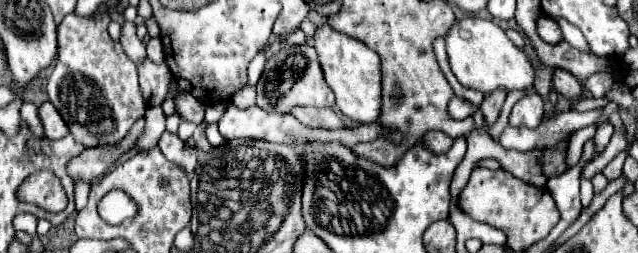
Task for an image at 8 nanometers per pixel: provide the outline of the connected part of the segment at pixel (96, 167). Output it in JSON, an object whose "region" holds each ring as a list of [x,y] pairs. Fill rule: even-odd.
{"region":[[[137,120],[131,126],[131,132],[127,132],[127,136],[119,144],[83,150],[79,156],[75,156],[67,162],[67,172],[73,176],[73,180],[83,178],[87,182],[93,182],[97,176],[111,170],[123,158],[123,154],[131,152],[137,136],[143,130],[143,124],[145,124],[145,120]]]}

